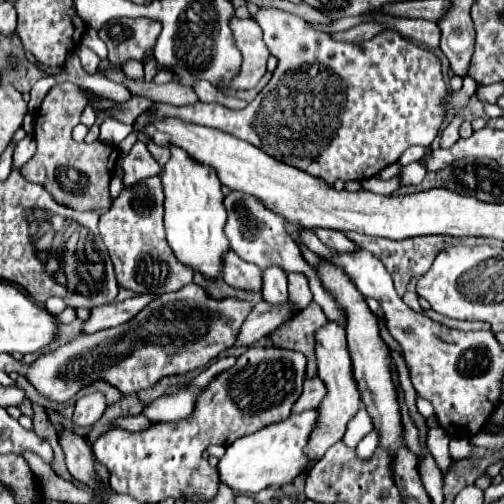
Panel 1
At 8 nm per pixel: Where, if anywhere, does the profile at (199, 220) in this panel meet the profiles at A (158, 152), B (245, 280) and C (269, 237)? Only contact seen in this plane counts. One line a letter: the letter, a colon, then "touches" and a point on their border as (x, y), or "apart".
A: touches (169, 155)
B: touches (221, 262)
C: touches (225, 222)

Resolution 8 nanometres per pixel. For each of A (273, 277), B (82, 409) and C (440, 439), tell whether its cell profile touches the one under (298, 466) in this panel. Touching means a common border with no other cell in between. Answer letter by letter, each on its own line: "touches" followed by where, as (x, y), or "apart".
A: apart
B: apart
C: apart

